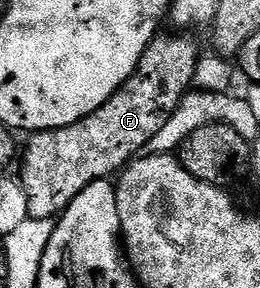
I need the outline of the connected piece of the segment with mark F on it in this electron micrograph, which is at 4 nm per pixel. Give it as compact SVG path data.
M165 33L157 34L156 38L152 40L152 43L142 53L142 57L138 61L136 71L132 76L127 79L124 84L121 85L114 94L105 101L105 103L99 107L94 113L90 113L86 118L79 119L74 125L66 125L65 127L59 127L56 131L37 131L31 136L32 139L28 143L28 148L23 148L22 159L24 155L24 168L18 172L18 178L24 185L24 192L26 193L26 201L28 202L28 213L31 218L34 219L52 219L53 217L59 216L68 207L69 201L74 197L78 197L78 193L82 193L82 189L86 189L86 185L90 185L94 181L99 179L108 179L109 177L115 176L117 173L124 170L133 159L137 158L143 152L145 145L150 141L152 137L166 123L167 119L174 113L176 107L182 101L184 95L186 95L190 88L195 84L196 81L196 66L200 60L202 54L202 48L195 43L191 38L193 37L188 33L172 33L176 35L164 35Z

